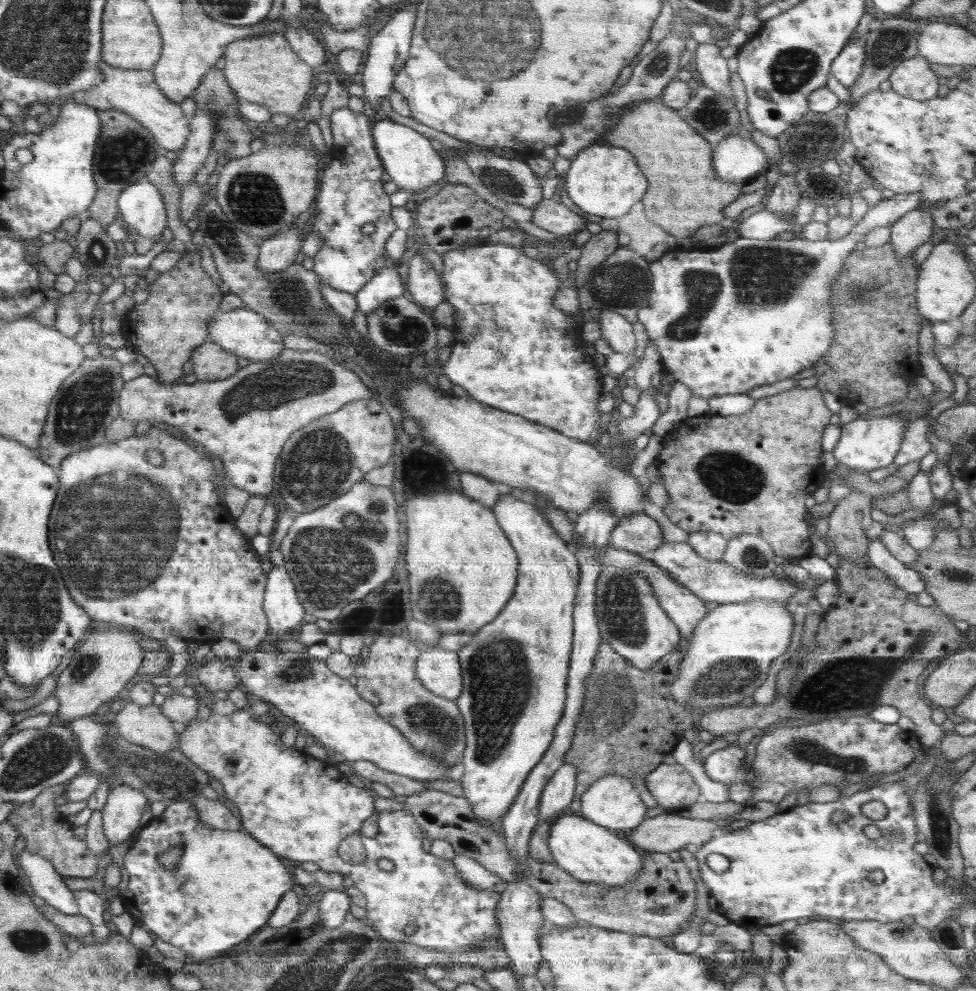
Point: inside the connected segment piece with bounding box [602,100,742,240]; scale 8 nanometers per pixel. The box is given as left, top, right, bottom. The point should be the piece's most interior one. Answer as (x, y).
(684, 194)

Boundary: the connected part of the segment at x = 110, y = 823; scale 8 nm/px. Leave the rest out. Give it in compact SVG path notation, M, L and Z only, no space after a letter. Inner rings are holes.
M120 782L113 786L102 808L103 831L109 844L116 846L124 842L138 828L148 804L146 797L140 789Z

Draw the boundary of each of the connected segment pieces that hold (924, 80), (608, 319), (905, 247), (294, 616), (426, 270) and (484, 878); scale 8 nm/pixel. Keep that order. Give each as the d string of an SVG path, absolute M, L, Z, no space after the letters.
M922 56L904 60L888 77L892 91L912 100L928 101L937 98L940 79L932 72Z
M600 310L601 336L615 350L622 354L634 354L636 337L632 332L632 323L621 314L612 310Z
M920 208L911 210L896 220L892 224L890 235L895 255L901 259L916 251L921 244L929 240L933 224L930 211Z
M274 566L268 574L266 599L263 608L266 610L269 624L269 639L279 640L289 630L302 626L306 615L304 606L297 597L296 587L284 566Z
M422 254L409 261L408 292L412 294L413 302L427 311L445 302L441 278L430 260Z
M456 854L452 861L455 868L458 868L459 875L463 877L463 882L473 886L473 888L501 892L508 884L508 881L504 880L503 877L484 868L479 861L470 856Z

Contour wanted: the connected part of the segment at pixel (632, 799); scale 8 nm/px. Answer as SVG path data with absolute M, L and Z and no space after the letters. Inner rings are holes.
M619 774L602 775L599 779L594 784L590 784L586 792L582 794L580 814L600 826L623 835L626 832L633 831L647 818L646 810L648 808L640 799L640 789L634 787L626 777L621 777Z

